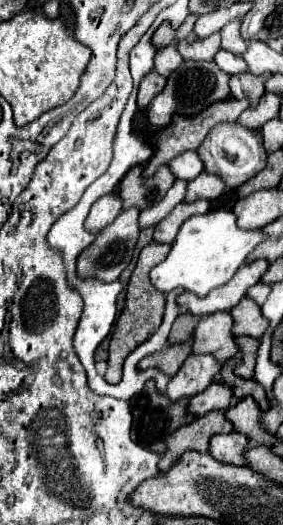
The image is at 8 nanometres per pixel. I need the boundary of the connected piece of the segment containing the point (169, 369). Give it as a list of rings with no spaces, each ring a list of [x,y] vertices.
[[[185,341],[185,343],[177,343],[177,345],[169,345],[165,347],[163,351],[159,353],[153,353],[153,355],[147,355],[141,363],[139,363],[139,369],[149,369],[149,367],[159,367],[163,369],[163,373],[167,373],[169,377],[173,377],[179,367],[183,365],[183,361],[191,355],[193,351],[193,341]]]

